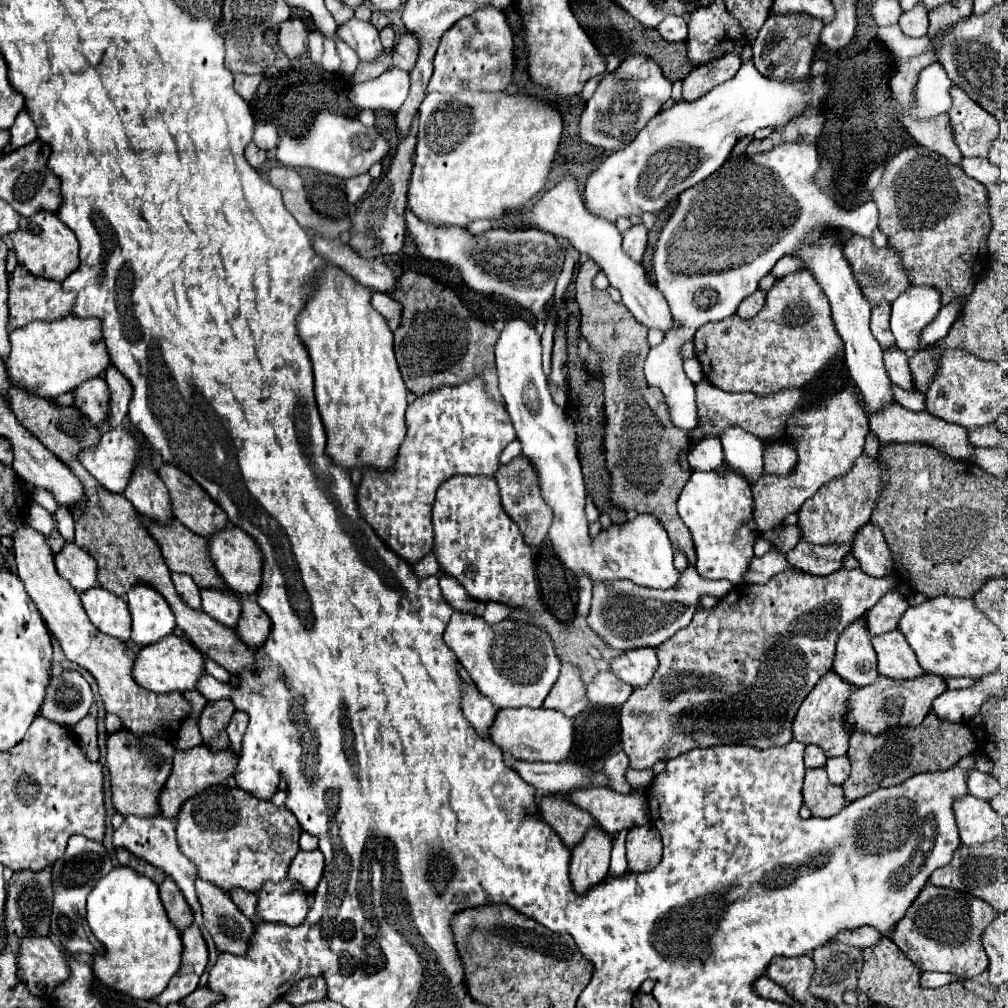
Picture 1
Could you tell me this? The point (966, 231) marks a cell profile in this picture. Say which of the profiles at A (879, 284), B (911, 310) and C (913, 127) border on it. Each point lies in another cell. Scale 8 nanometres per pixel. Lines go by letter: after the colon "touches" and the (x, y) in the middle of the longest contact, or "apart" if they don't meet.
A: touches (901, 262)
B: touches (933, 286)
C: touches (938, 153)

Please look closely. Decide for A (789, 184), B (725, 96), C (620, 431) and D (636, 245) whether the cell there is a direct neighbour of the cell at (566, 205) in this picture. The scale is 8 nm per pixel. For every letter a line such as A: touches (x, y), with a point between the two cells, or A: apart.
A: touches (660, 291)
B: touches (591, 213)
C: touches (633, 315)
D: touches (627, 253)

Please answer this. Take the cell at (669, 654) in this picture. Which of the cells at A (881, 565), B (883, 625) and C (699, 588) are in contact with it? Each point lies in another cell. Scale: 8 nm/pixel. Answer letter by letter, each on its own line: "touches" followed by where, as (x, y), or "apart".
A: touches (873, 576)
B: touches (877, 601)
C: touches (679, 630)

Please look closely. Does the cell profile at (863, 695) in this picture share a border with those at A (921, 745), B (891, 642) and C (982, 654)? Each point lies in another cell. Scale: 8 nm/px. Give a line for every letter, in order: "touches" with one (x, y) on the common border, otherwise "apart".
A: touches (893, 726)
B: touches (900, 679)
C: touches (936, 674)

